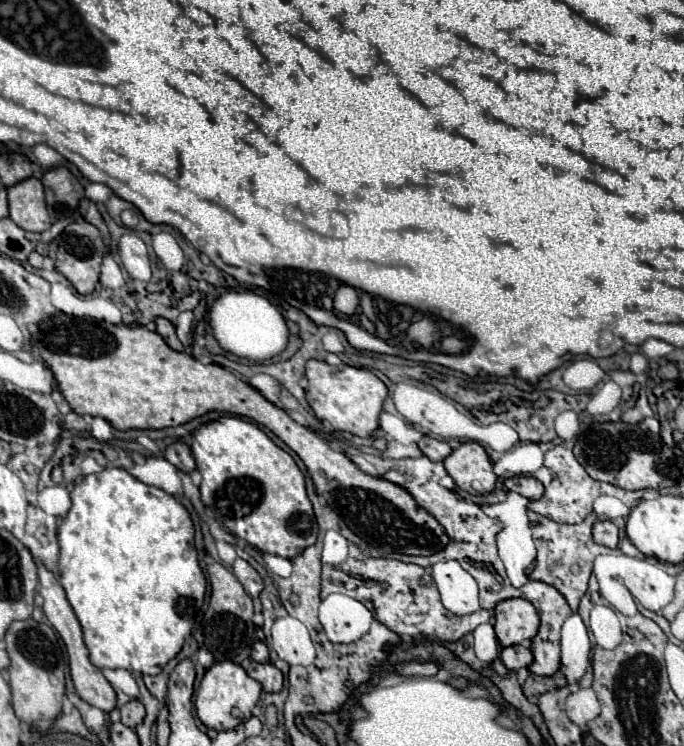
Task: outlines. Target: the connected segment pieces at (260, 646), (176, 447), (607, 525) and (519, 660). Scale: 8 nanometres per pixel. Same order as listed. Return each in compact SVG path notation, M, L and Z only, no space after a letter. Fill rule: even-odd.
M256 642L256 644L252 646L252 660L260 662L260 664L266 664L266 662L270 660L270 656L268 656L268 646L266 646L264 642Z
M182 440L178 442L172 442L166 450L164 450L164 458L174 464L178 470L182 472L192 472L196 468L194 464L194 458L192 458L192 452L190 452L190 446Z
M598 520L592 528L592 536L594 536L596 544L616 548L616 544L618 544L618 526L612 524L610 520Z
M518 644L518 646L504 648L500 652L500 660L504 662L504 666L508 670L520 670L520 668L528 668L532 664L534 656L532 656L532 652L528 648L524 648L524 646Z

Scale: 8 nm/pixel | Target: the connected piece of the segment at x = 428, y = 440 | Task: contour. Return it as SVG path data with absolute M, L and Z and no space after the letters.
M424 436L420 442L418 442L420 450L424 456L428 456L430 460L434 462L442 462L450 452L452 448L448 446L446 440L440 440L440 438L432 438L432 436Z

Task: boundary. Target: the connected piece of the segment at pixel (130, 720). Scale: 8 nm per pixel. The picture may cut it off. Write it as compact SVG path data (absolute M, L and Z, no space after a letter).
M130 700L128 704L124 704L120 708L120 716L122 716L122 724L128 726L128 728L136 728L144 716L146 716L146 710L144 710L144 704L140 700Z

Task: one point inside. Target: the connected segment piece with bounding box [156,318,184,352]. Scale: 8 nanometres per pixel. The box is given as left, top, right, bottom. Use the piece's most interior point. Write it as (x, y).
(163, 327)

